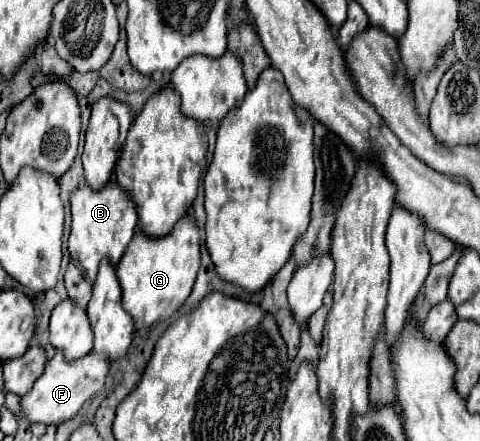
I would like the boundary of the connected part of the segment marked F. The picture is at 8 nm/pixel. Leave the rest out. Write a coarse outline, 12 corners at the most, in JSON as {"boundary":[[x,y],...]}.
{"boundary":[[57,350],[21,398],[29,422],[59,424],[103,388],[111,358]]}

